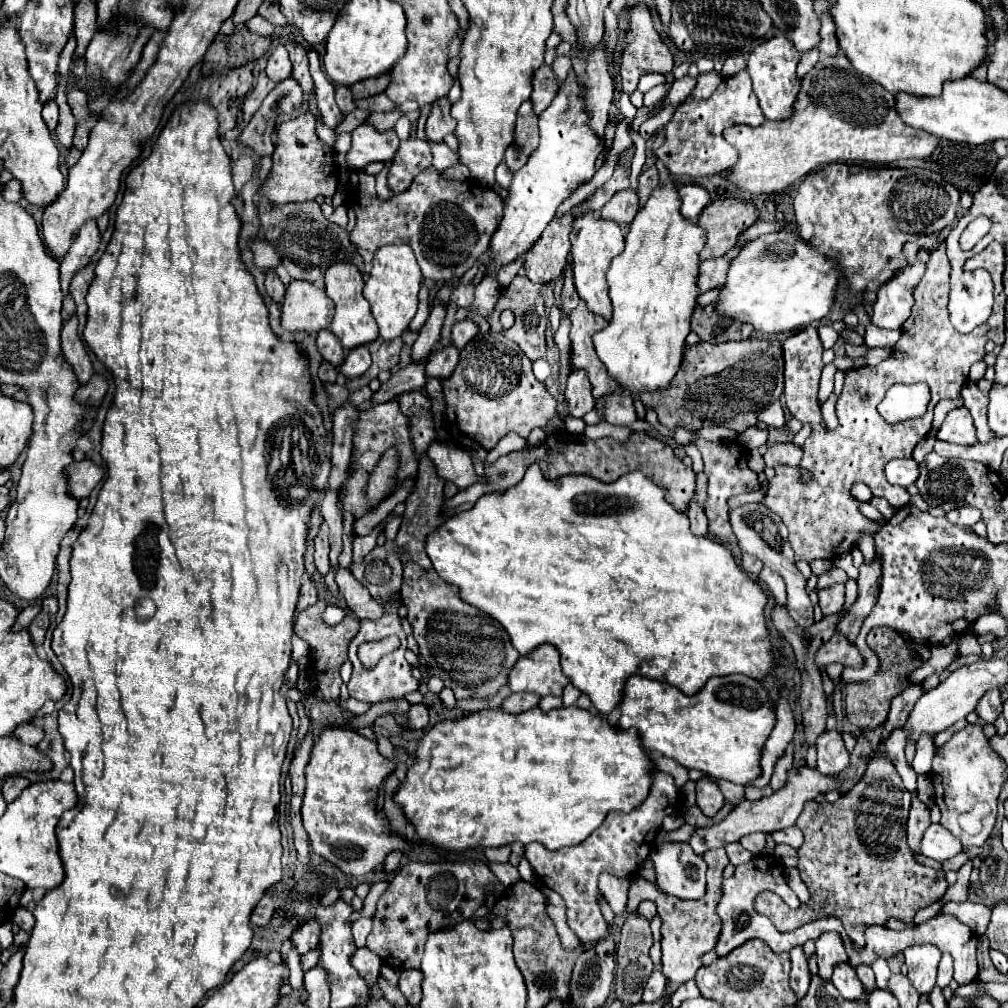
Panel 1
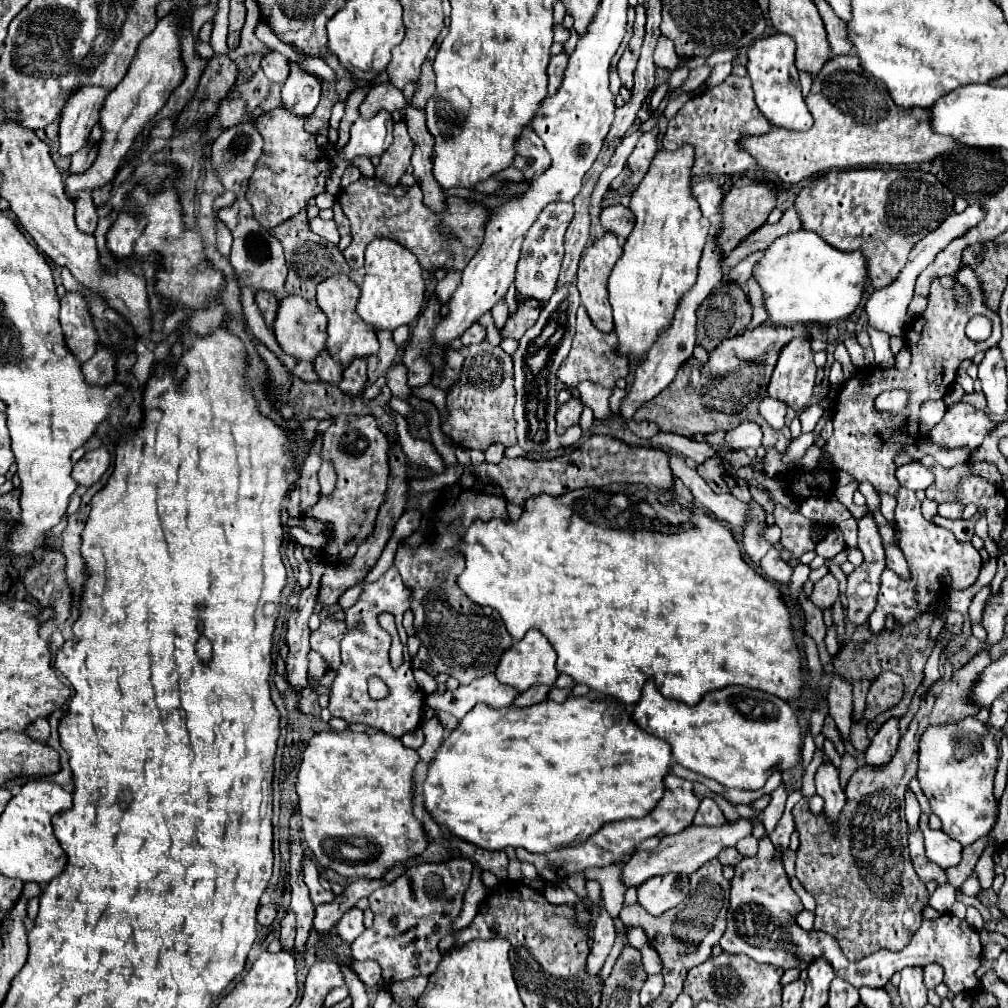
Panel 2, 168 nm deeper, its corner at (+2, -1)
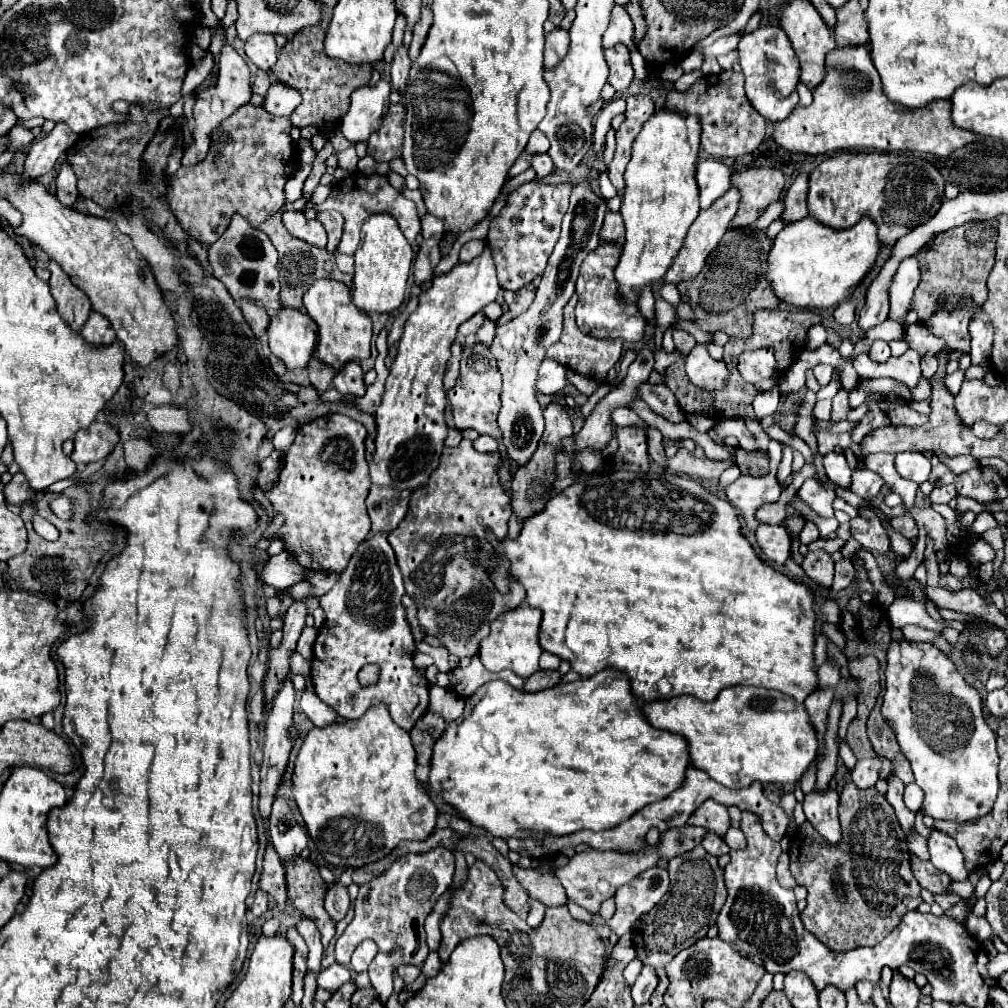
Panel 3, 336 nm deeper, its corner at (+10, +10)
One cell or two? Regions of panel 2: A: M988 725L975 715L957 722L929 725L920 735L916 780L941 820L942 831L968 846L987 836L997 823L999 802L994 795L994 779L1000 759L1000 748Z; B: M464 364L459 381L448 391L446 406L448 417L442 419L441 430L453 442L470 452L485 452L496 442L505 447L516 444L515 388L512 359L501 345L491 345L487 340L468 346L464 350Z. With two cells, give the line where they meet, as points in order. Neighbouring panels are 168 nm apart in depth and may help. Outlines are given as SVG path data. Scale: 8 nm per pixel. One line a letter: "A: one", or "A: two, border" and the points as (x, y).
A: one
B: one

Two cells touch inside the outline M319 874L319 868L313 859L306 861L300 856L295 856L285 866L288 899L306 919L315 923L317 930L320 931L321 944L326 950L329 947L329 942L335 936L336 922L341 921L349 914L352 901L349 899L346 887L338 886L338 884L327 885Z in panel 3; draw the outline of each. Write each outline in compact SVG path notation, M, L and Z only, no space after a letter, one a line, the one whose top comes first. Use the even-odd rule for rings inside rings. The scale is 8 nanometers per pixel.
M295 856L285 866L288 899L306 919L315 923L320 931L321 944L326 950L335 936L336 922L324 909L325 894L329 885L319 874L319 868L313 859L306 861L300 856Z
M338 884L328 886L325 894L324 909L335 922L341 921L349 914L352 907L352 901L349 897L346 887L338 886Z

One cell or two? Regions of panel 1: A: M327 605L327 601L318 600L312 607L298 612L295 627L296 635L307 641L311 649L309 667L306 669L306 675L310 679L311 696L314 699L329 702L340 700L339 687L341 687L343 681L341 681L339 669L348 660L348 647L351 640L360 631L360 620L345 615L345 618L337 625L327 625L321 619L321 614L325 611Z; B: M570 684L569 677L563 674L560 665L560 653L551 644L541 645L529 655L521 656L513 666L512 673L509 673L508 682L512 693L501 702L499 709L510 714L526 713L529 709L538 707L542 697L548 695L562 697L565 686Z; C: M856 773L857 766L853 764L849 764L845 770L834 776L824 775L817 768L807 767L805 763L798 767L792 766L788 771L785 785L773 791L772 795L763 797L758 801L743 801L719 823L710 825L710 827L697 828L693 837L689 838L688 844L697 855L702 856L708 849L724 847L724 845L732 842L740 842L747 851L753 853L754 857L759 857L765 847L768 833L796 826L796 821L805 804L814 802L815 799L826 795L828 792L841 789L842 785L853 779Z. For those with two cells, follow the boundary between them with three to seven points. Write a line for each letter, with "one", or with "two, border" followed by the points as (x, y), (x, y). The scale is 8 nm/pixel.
A: one
B: two, border (512, 692), (534, 692), (540, 697)
C: two, border (766, 834), (756, 831), (745, 834), (740, 841)

